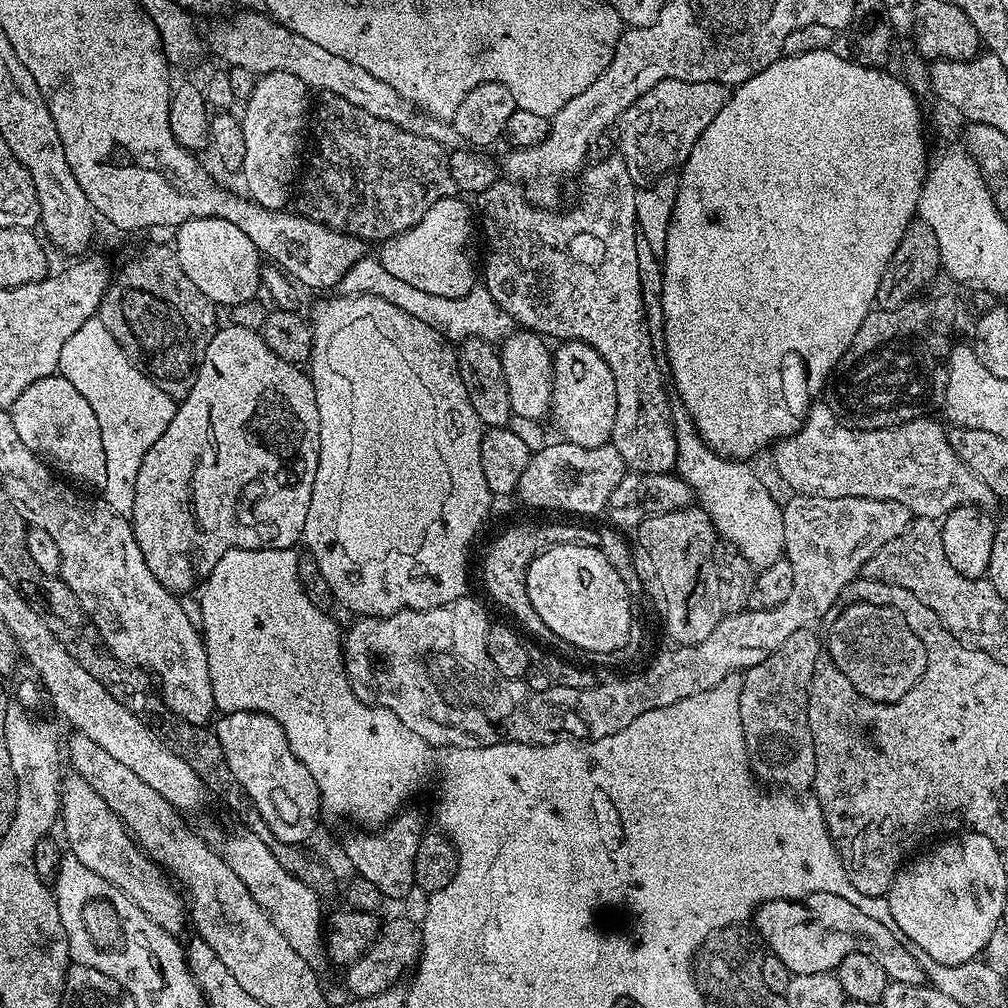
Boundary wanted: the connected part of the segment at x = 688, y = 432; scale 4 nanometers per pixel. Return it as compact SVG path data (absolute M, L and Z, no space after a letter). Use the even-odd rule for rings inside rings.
M683 406L671 409L672 428L676 431L675 471L692 488L695 503L707 512L719 539L737 548L752 567L759 570L784 556L782 508L768 488L751 472L747 463L730 460L710 450L700 438Z

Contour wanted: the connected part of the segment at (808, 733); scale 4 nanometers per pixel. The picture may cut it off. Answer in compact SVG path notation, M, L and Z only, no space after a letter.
M803 628L797 630L795 634L790 634L790 638L786 638L786 642L782 642L782 646L778 646L778 650L767 653L762 662L758 662L758 666L747 669L743 673L744 681L742 682L742 694L738 698L738 714L742 722L742 734L744 735L744 748L748 751L748 762L752 765L752 775L756 777L761 785L771 786L776 790L783 790L788 794L801 794L800 792L808 792L814 782L814 774L816 767L814 766L814 738L812 731L808 725L806 718L806 710L808 709L808 687L812 681L818 665L822 660L822 640L821 637L815 636L812 628Z

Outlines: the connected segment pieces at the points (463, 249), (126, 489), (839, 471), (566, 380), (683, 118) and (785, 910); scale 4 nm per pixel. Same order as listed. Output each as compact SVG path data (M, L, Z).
M454 195L434 202L434 206L430 206L430 210L426 210L426 214L422 214L422 222L418 222L402 234L398 234L393 240L383 241L379 245L378 259L380 264L386 266L386 270L390 270L390 274L394 274L394 278L398 278L401 282L407 282L408 285L424 291L425 294L434 294L438 298L457 300L477 287L478 264L477 261L476 264L472 261L474 212L470 204L470 209L468 209L467 202L460 199L464 198Z
M98 318L82 322L80 329L66 341L66 346L62 346L58 372L67 378L74 390L78 390L78 394L82 394L82 398L86 398L86 402L90 402L90 410L94 410L94 418L98 418L98 426L102 430L102 450L106 450L106 486L102 489L103 503L119 516L131 517L138 466L142 466L146 450L150 450L150 446L154 446L154 442L162 438L162 430L170 426L170 418L174 418L176 413L177 401L172 400L170 394L158 390L158 386L150 382L146 373L140 372L129 362L122 346L114 342L114 334L110 334L110 330L106 330L106 326L102 326Z
M823 402L813 403L809 408L804 423L786 440L775 445L772 460L776 463L776 472L789 484L793 493L814 498L874 498L889 500L895 504L906 506L913 517L925 516L939 521L949 516L955 508L970 506L985 510L991 509L992 503L997 503L996 497L967 466L956 452L953 441L948 440L944 428L936 420L928 420L927 415L919 416L916 420L902 422L893 428L882 430L858 431L850 428L844 421L839 420Z
M569 340L559 345L552 357L552 402L550 420L556 423L563 439L569 444L602 446L609 443L614 430L614 414L618 394L614 390L614 374L599 354L580 340Z
M663 80L646 90L642 98L620 115L615 129L620 139L618 155L624 160L632 183L643 185L653 178L675 173L684 165L686 158L690 158L690 150L694 150L694 142L698 142L702 130L714 122L714 114L722 110L729 95L729 89L723 84L685 80Z
M819 892L805 896L803 900L766 902L755 909L754 932L771 955L786 962L793 976L831 972L840 965L842 958L846 958L846 954L866 954L882 966L891 982L922 984L926 980L922 966L890 930L874 922L867 910L850 906L850 902L838 898L838 894Z

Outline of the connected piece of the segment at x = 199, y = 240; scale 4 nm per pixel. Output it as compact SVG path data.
M198 218L180 225L174 236L174 251L182 270L186 270L186 278L190 278L213 304L231 306L257 299L262 288L262 257L254 242L250 242L238 226L222 218Z

